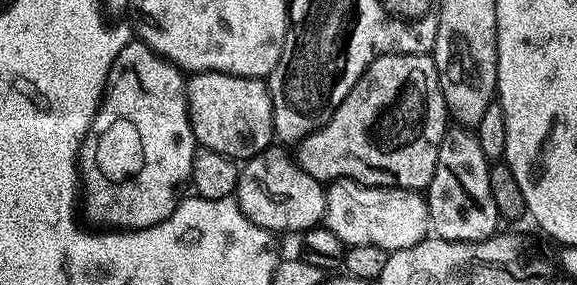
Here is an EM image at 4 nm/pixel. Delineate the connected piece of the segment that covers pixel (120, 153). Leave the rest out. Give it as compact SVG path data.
M129 41L122 51L118 51L118 59L114 59L110 67L102 108L96 112L90 131L80 145L78 168L93 215L110 224L107 226L121 230L145 229L166 220L176 210L180 188L189 184L197 148L188 118L185 74L143 41Z

